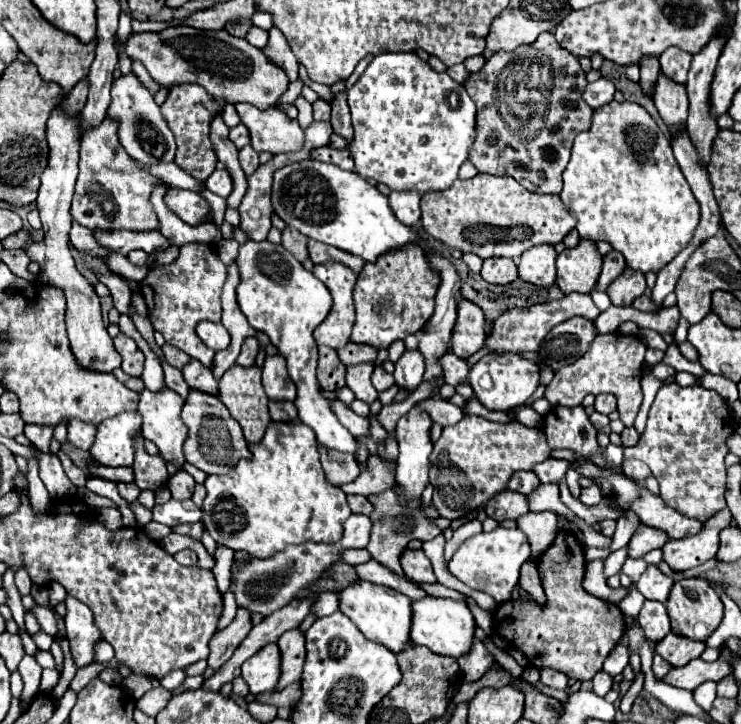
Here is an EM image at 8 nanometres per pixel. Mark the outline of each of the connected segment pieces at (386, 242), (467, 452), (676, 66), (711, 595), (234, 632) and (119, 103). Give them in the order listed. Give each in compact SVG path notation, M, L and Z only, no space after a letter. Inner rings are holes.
M306 159L306 161L290 163L282 169L278 169L274 173L272 205L274 205L274 213L280 215L280 219L286 225L298 229L300 233L308 235L310 239L316 239L326 245L338 247L342 251L348 251L352 255L358 255L364 261L376 261L376 257L380 257L382 253L386 253L390 249L398 249L398 247L412 243L416 239L416 233L410 227L396 221L396 217L388 205L388 197L384 197L374 185L370 185L358 173L344 171L332 163Z
M466 415L456 425L450 425L442 431L442 437L434 443L434 449L430 453L430 483L434 487L432 505L440 513L440 517L446 517L450 521L462 519L470 513L474 513L478 507L482 507L488 499L492 499L496 493L504 491L508 487L510 477L516 471L532 471L540 461L546 461L550 457L552 449L538 427L526 427L518 421L510 423L492 423L484 417Z
M668 47L662 55L660 55L660 67L662 71L678 81L678 83L686 83L686 73L690 69L690 61L692 61L692 53L680 49L680 47Z
M698 577L676 581L666 601L666 609L672 621L672 631L696 641L704 641L720 625L720 619L724 613L724 607L716 589L706 579L698 579Z
M238 607L236 617L232 619L232 623L218 631L212 639L210 639L210 655L208 655L208 667L218 671L236 651L236 647L246 639L246 635L252 629L252 619L250 619L250 611L244 607Z
M128 73L128 75L122 75L122 77L114 79L114 83L112 83L112 103L108 107L108 117L114 119L114 121L118 121L118 137L120 137L120 143L128 151L130 157L134 157L134 159L138 159L142 163L168 163L168 161L174 161L174 153L176 153L174 135L168 129L168 123L164 121L164 117L160 113L160 107L154 103L152 93L142 85L142 81L134 73ZM140 121L152 125L164 137L164 145L166 147L164 147L162 157L154 157L154 155L150 155L150 153L144 151L142 141L138 137L138 123Z

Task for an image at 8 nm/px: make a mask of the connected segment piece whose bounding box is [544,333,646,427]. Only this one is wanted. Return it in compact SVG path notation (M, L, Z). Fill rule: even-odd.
M606 333L598 335L592 341L592 347L574 363L566 365L564 369L558 369L554 373L554 379L546 387L544 397L552 405L564 405L574 407L580 405L582 399L588 393L612 393L618 399L618 413L620 421L626 427L632 427L634 417L642 403L642 389L640 389L640 377L642 377L642 365L644 365L644 353L646 345L636 337L626 337L622 333Z

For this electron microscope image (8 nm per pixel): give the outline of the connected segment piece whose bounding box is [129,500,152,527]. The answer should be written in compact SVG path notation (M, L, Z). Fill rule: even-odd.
M137 500L130 503L129 506L135 515L136 521L140 523L140 526L145 527L152 521L152 511L143 507Z

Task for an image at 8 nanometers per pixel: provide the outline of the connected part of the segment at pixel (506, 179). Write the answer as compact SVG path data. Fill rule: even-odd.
M478 173L468 181L456 179L444 193L426 193L422 197L422 227L430 237L462 253L476 253L482 259L514 259L534 245L554 245L562 241L564 235L574 229L574 217L568 215L564 205L560 205L558 195L532 193L510 175L496 177Z

